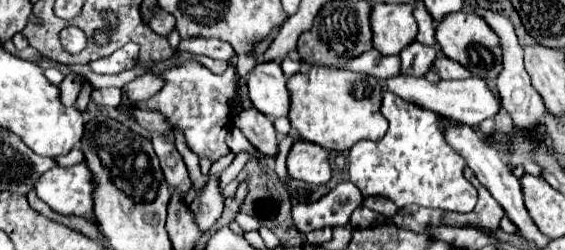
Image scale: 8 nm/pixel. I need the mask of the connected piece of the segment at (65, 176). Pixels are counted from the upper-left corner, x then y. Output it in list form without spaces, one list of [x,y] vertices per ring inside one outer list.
[[[84,163],[54,167],[36,183],[36,195],[48,203],[52,211],[66,217],[82,217],[92,223],[96,223],[94,189],[92,171]]]

